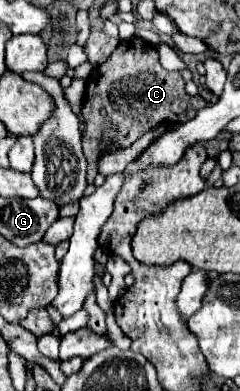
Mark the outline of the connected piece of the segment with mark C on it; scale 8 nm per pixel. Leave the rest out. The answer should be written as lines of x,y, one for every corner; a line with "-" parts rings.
130,38
118,44
118,48
114,50
114,54
100,66
94,68
94,78
90,74
88,82
86,82
86,98
84,98
84,106
82,106
82,120
84,120
84,136
82,136
82,148
84,148
84,156
88,160
88,182
94,182
98,170
96,170
96,158
98,158
98,130
108,130
110,134
116,138
118,136
118,144
122,148
132,146
140,136
144,136
148,130
160,126
160,124
184,124
188,120
192,120
198,110
206,108
208,102
202,96
188,96
184,90
184,80
180,76
180,72
168,72
160,66
158,62
158,52
144,42
142,38

